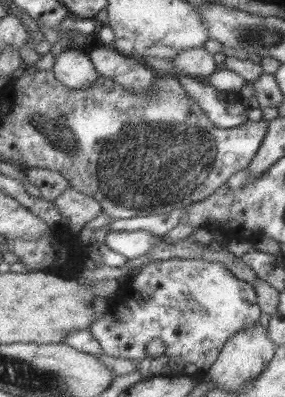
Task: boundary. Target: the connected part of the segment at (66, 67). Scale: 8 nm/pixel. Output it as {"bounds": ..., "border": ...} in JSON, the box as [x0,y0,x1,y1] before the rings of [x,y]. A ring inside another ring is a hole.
{"bounds":[51,45,98,89],"border":[[[66,45],[54,55],[51,72],[60,84],[69,89],[86,89],[98,79],[90,58],[86,52]]]}

